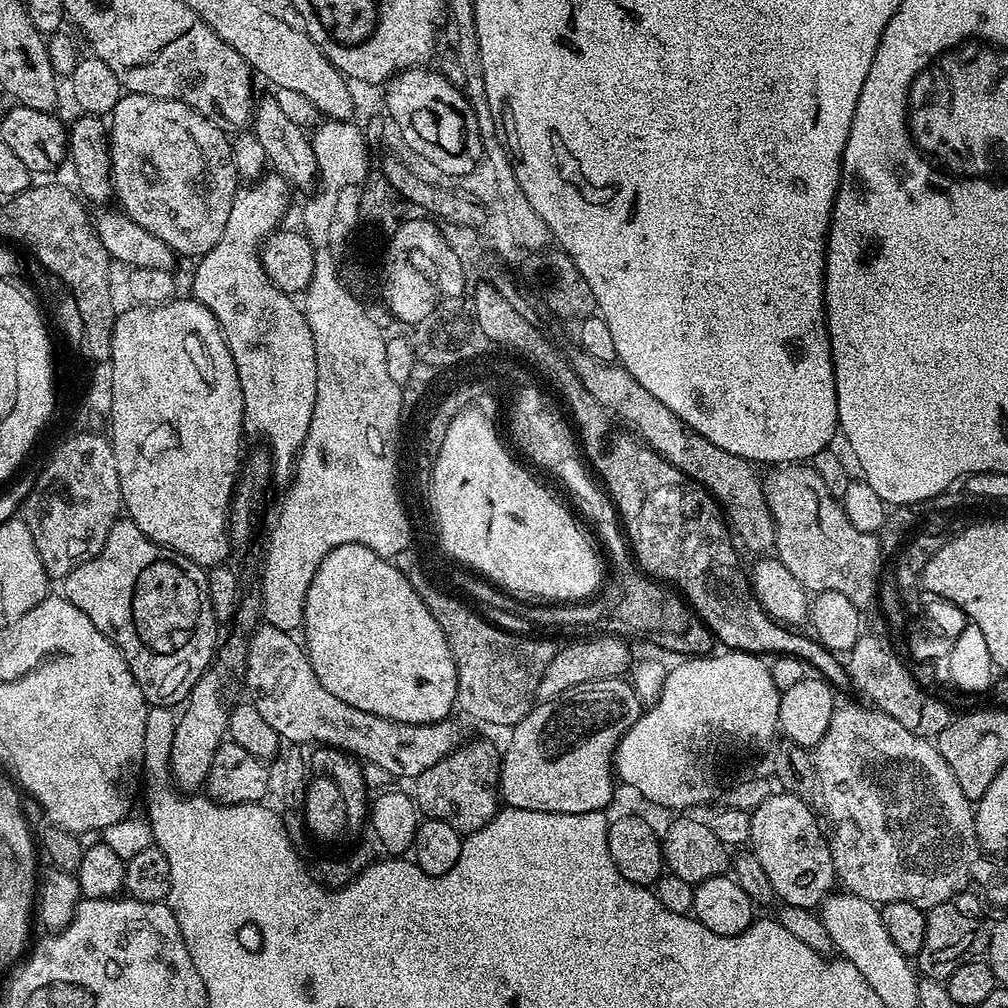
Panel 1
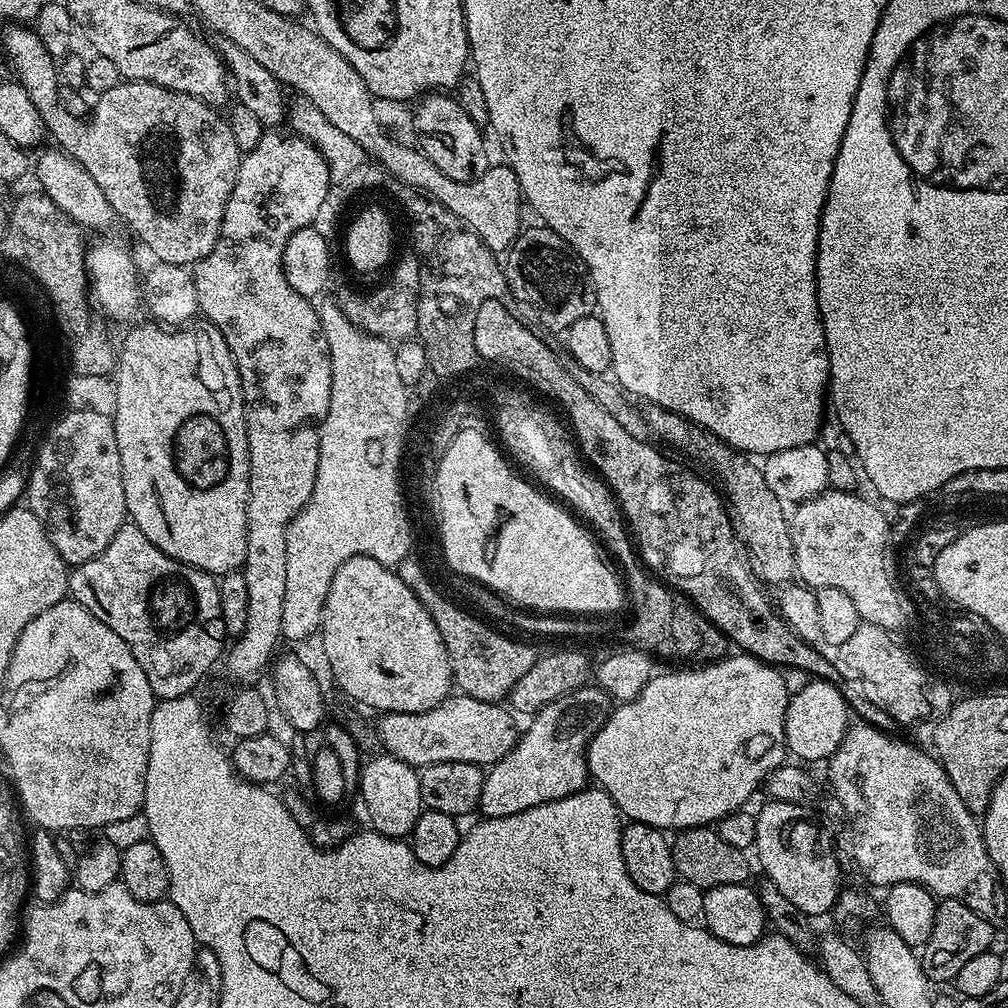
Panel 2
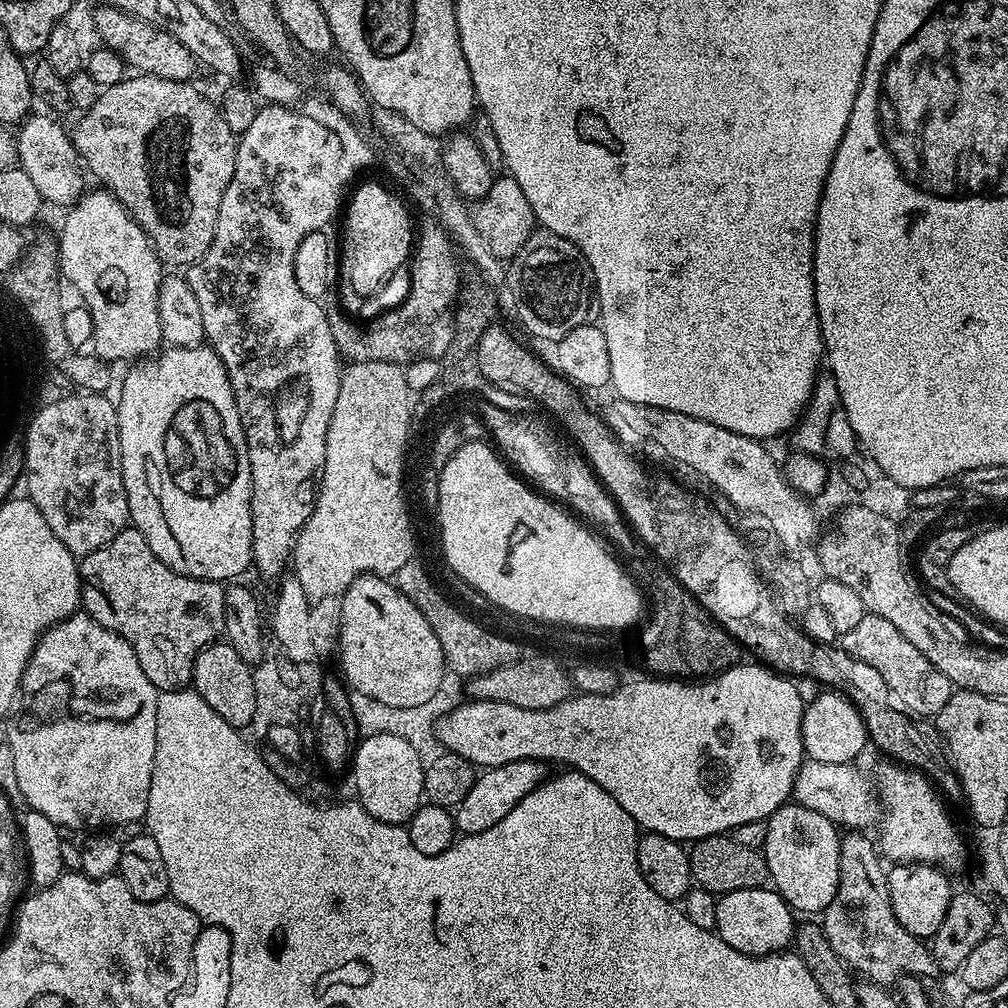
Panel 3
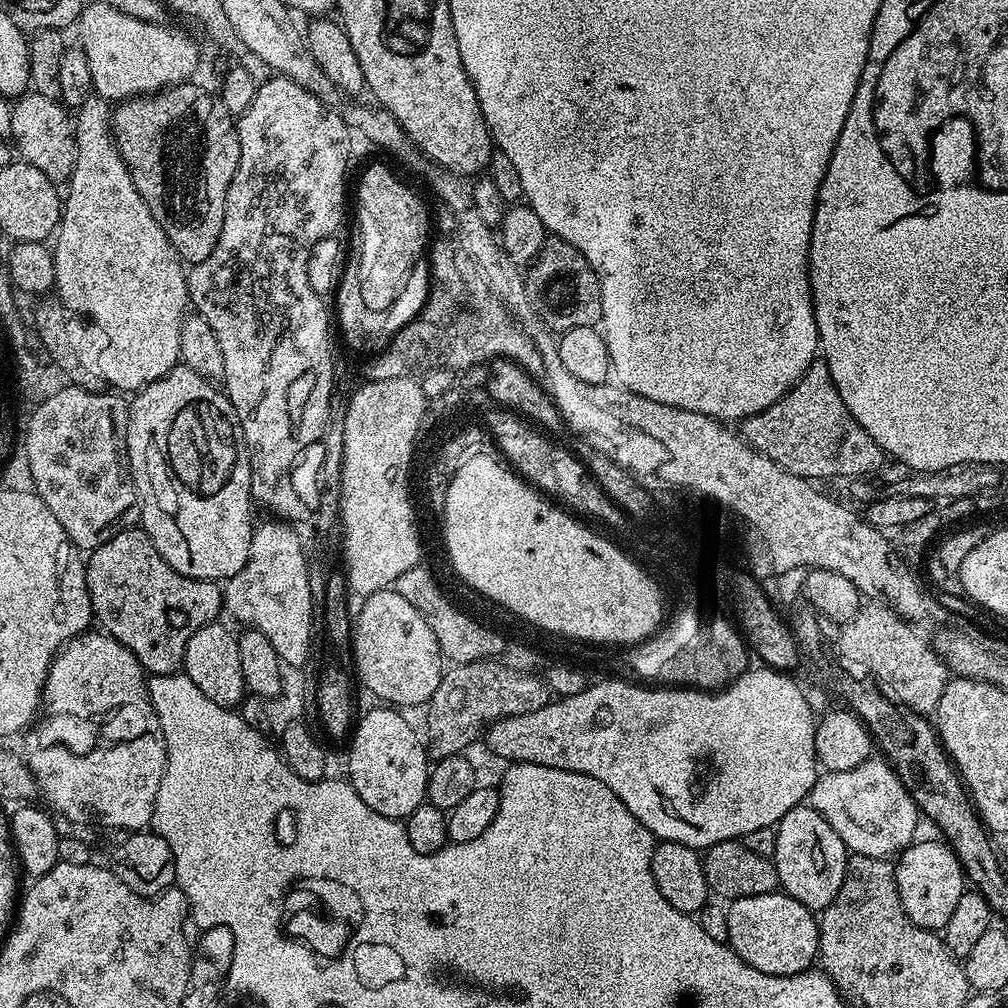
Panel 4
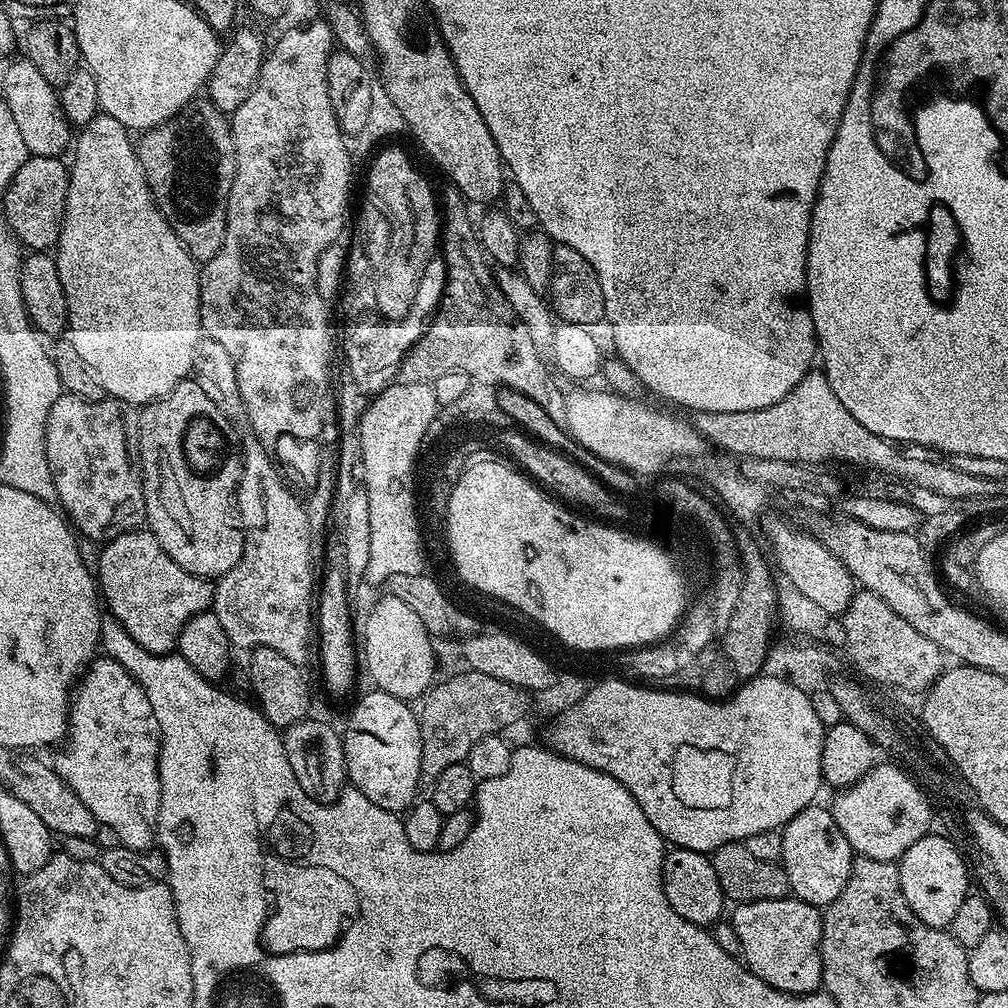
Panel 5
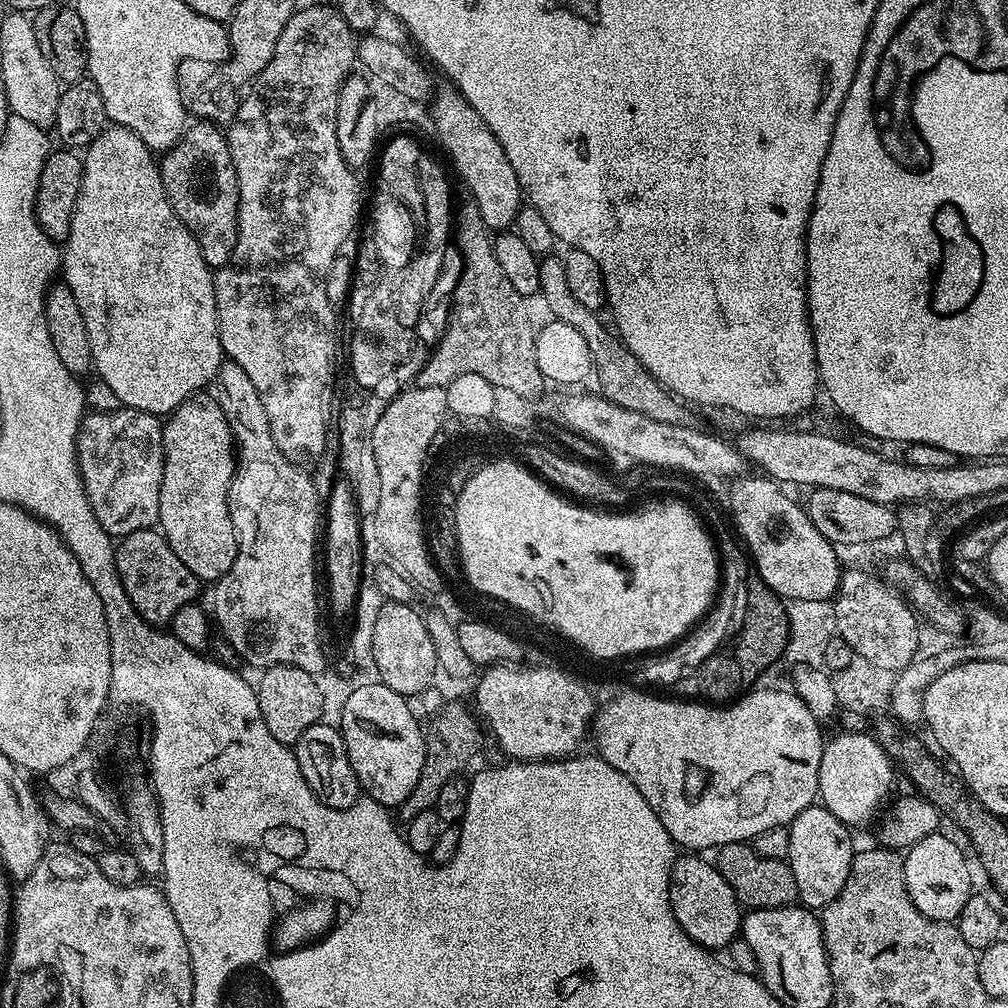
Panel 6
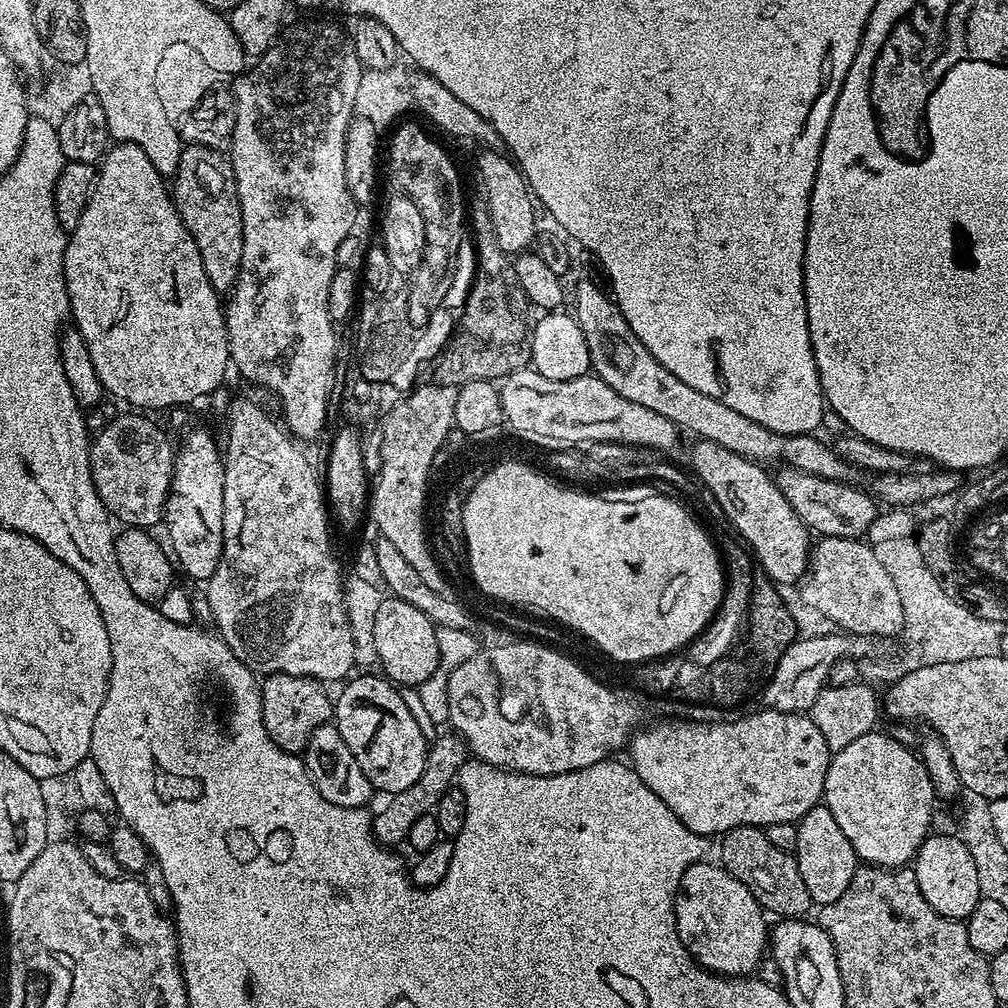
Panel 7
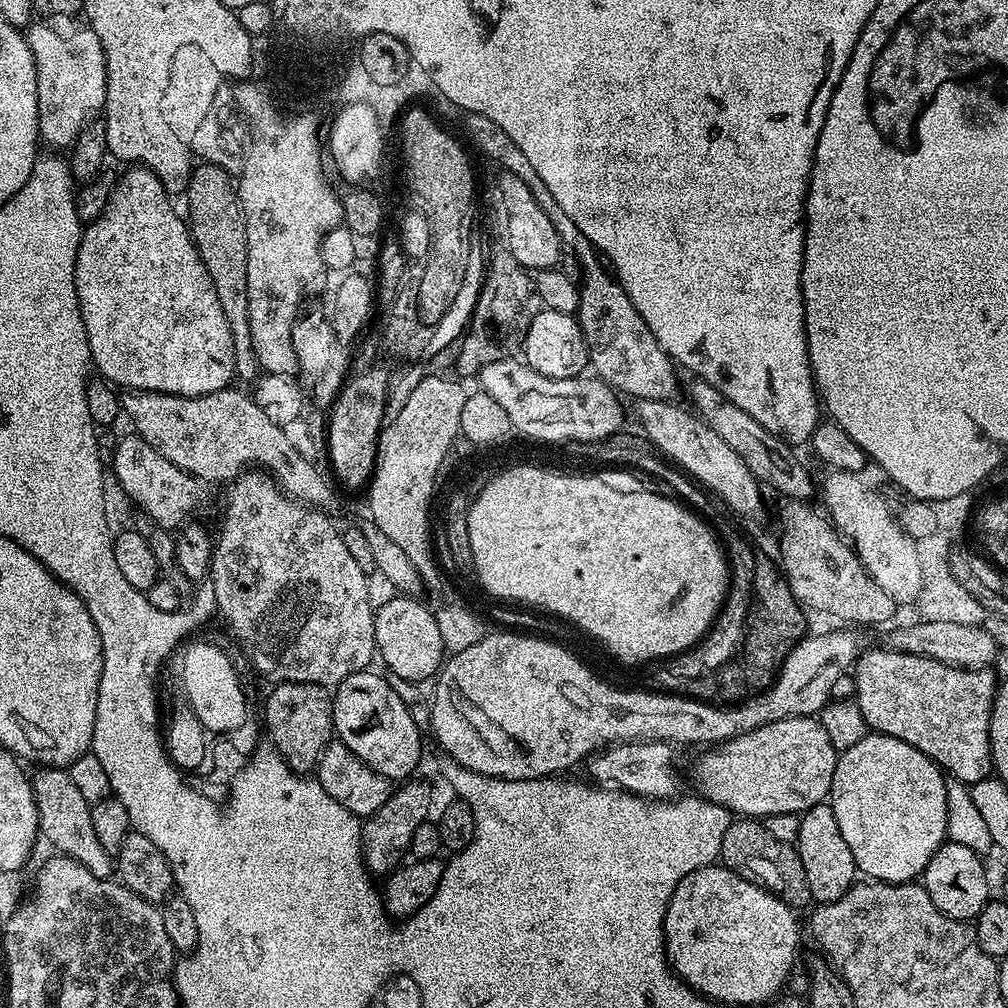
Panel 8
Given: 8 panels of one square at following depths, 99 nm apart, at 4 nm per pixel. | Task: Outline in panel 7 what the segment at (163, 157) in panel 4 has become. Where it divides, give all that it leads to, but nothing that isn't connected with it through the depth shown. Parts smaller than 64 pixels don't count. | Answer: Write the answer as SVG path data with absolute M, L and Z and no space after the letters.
M201 144L181 147L178 170L170 184L170 195L176 202L186 230L190 230L202 254L210 286L214 286L218 293L231 293L242 262L242 210L231 159L223 151Z

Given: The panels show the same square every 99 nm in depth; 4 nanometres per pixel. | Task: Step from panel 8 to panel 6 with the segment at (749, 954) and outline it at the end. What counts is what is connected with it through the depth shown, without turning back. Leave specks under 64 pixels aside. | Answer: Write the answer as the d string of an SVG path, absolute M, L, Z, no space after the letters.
M681 855L672 867L670 906L674 910L674 918L678 918L690 939L709 950L724 950L741 935L742 906L715 863L708 861L707 864L700 856L703 855Z

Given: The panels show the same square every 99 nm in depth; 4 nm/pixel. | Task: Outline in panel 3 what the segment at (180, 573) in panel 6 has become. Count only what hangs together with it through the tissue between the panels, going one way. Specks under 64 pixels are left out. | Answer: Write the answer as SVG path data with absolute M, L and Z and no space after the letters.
M123 528L106 546L94 550L94 554L83 557L80 565L80 599L83 611L87 612L106 630L116 632L138 654L146 678L160 692L177 692L192 682L192 671L198 654L206 646L217 643L224 631L224 590L223 583L214 580L199 580L178 574L166 566L150 550L150 542L136 528Z

